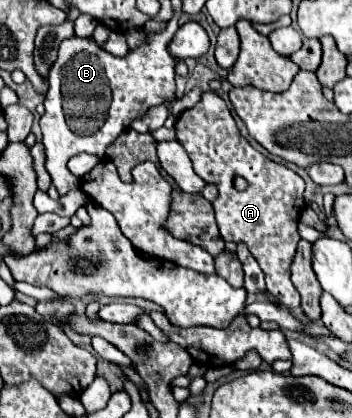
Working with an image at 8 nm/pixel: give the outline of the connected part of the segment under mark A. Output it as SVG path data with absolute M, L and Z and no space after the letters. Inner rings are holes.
M214 91L202 93L200 101L192 109L180 113L176 123L176 139L188 151L194 171L206 183L218 185L220 195L212 205L224 241L244 241L266 275L268 293L290 309L298 307L300 295L290 281L288 265L292 265L292 257L300 241L296 225L304 207L304 179L286 165L276 163L256 151L240 135L226 101ZM236 175L248 181L244 191L234 187Z

